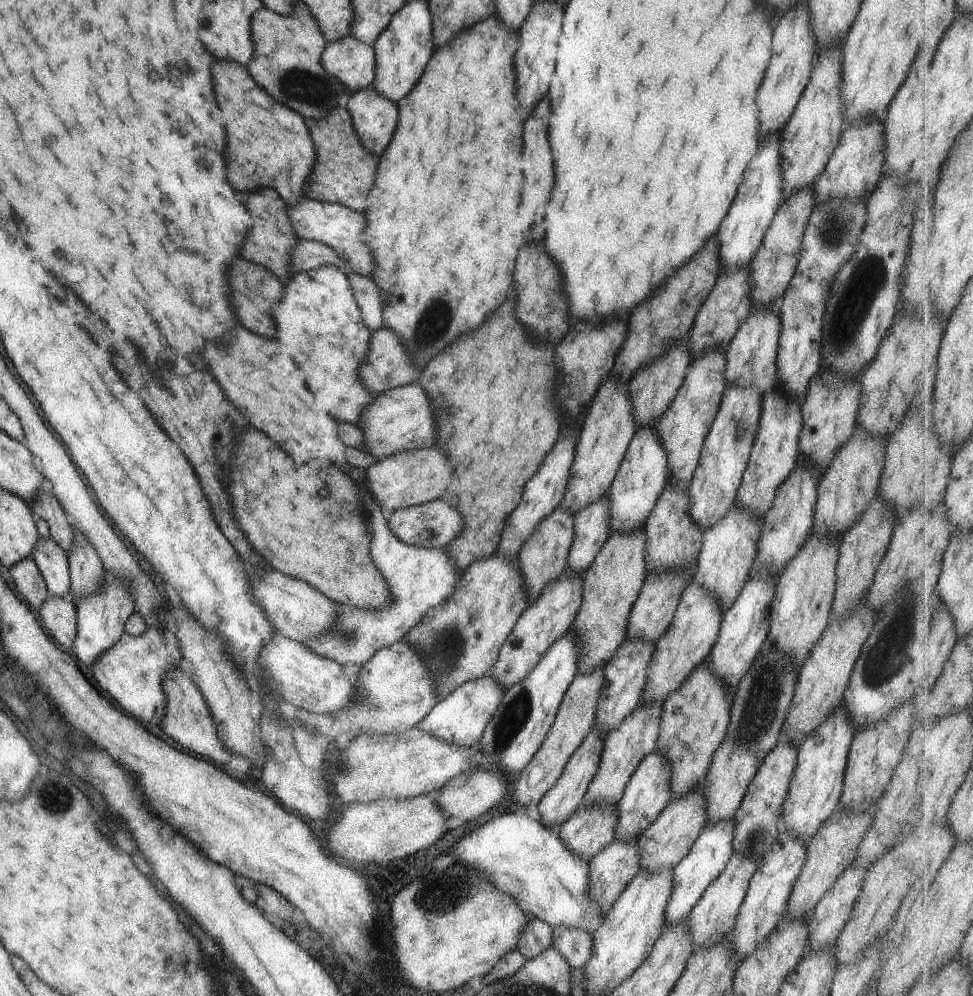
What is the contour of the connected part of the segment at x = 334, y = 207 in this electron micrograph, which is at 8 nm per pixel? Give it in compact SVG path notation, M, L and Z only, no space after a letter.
M301 198L298 203L286 206L286 213L297 239L315 241L329 246L352 268L353 273L369 277L373 270L370 248L358 239L364 227L364 216L337 203L319 202Z

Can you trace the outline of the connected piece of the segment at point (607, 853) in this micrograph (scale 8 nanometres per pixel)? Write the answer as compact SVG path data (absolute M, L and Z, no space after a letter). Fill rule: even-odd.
M635 838L633 841L620 841L619 839L611 839L609 844L598 852L588 862L588 898L595 904L599 905L603 914L617 900L617 897L623 892L628 882L639 872L639 851L636 847Z

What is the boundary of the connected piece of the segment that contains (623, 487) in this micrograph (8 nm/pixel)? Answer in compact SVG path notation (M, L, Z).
M655 426L637 427L628 442L623 460L606 490L610 534L613 531L632 531L644 524L660 492L667 484L666 452L656 437Z

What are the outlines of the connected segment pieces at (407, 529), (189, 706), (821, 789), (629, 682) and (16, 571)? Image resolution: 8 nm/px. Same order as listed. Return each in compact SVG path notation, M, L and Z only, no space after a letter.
M430 500L415 506L411 505L407 508L403 507L396 511L391 511L386 520L386 525L388 529L405 544L423 548L433 547L441 549L459 534L461 526L463 526L463 520L461 520L461 516L459 516L451 506L447 506L445 502L441 502L441 500Z
M171 667L161 679L161 688L165 695L165 708L162 717L158 720L159 728L171 740L181 744L187 751L202 758L211 758L216 764L227 765L230 752L224 749L222 742L215 732L215 723L211 718L207 705L198 688L193 685L180 668Z
M841 702L796 750L794 771L782 804L779 823L782 830L790 832L805 844L836 810L854 730Z
M625 638L619 648L615 649L615 654L602 668L603 688L599 691L594 724L598 726L605 737L640 704L642 690L646 683L647 663L653 652L654 644L639 639L631 642Z
M27 556L18 563L12 564L8 571L13 580L13 586L23 596L23 600L29 606L39 608L39 605L48 597L48 592L35 561Z

